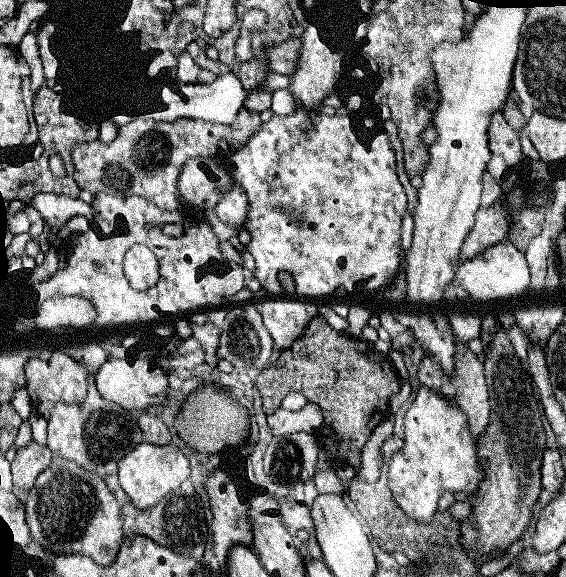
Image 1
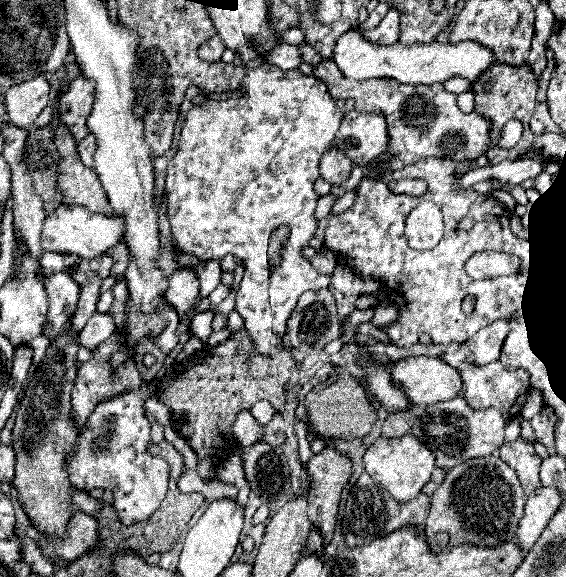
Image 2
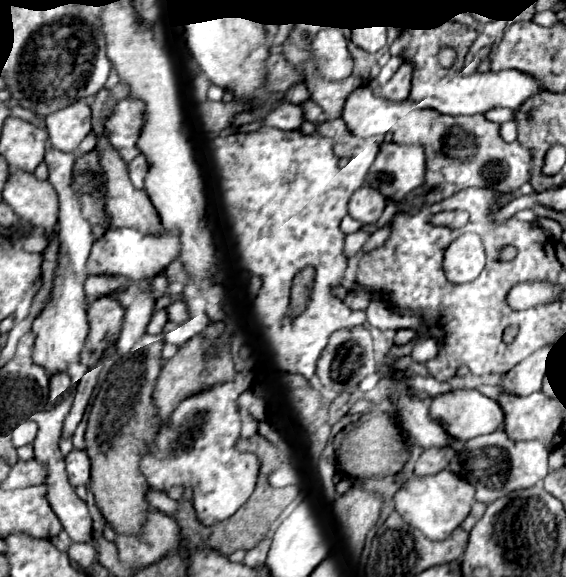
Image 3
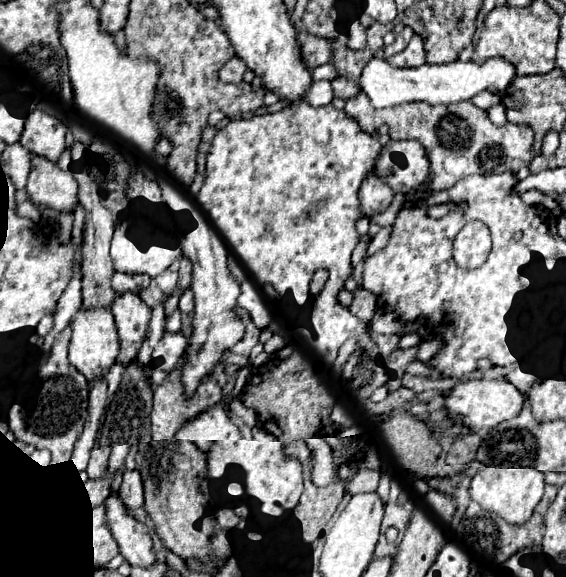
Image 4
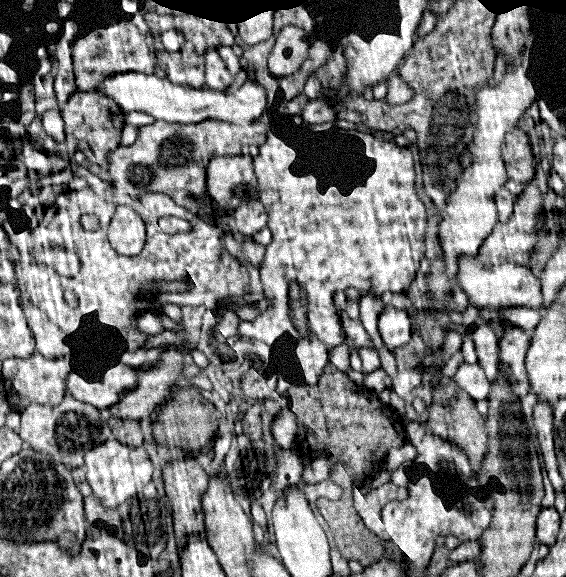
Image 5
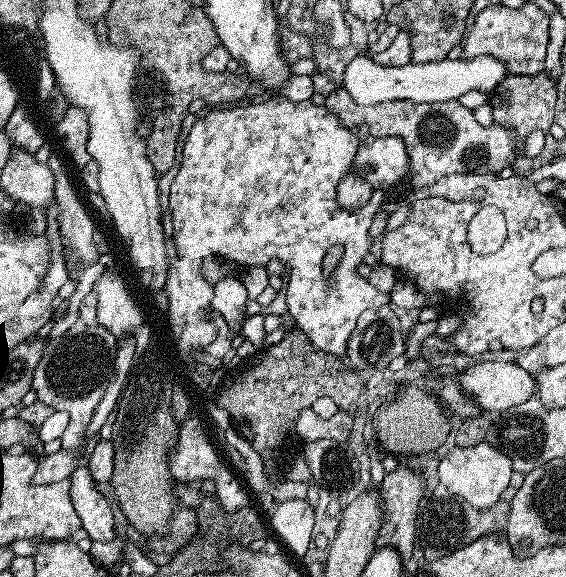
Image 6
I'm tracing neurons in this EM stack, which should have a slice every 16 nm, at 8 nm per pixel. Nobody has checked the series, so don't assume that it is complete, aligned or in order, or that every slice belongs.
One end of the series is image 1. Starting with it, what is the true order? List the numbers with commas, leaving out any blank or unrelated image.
1, 4, 6, 2, 3, 5

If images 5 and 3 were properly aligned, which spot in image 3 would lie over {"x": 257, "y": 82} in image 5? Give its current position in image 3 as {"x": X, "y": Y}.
{"x": 358, "y": 89}

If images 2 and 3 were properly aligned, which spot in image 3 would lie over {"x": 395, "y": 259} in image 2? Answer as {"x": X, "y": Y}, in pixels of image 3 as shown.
{"x": 433, "y": 293}

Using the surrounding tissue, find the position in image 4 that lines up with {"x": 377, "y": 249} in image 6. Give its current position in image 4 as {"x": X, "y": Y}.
{"x": 360, "y": 274}

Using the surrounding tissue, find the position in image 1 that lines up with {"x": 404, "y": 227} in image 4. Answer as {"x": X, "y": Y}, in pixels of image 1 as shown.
{"x": 204, "y": 241}

